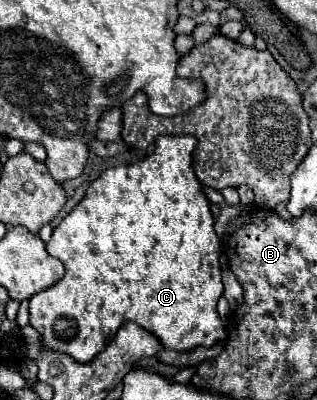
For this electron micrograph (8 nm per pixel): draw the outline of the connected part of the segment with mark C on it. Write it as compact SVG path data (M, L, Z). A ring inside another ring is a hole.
M162 135L162 137L158 137L154 155L150 155L148 159L144 159L140 163L134 163L134 165L112 167L112 169L104 171L88 187L88 191L86 191L84 199L78 203L78 207L74 207L62 219L62 223L54 229L50 241L46 243L46 249L52 257L56 257L64 263L66 273L64 273L62 281L58 281L54 287L50 287L50 289L46 289L46 291L42 291L42 293L38 293L30 299L30 325L42 333L46 347L50 347L54 351L68 353L70 357L74 357L80 363L88 363L96 353L100 353L106 347L106 343L110 343L116 329L124 321L138 323L146 331L154 333L166 349L174 349L174 351L190 351L194 347L212 347L214 343L226 339L226 325L224 325L224 321L220 319L220 315L216 311L216 303L218 303L218 299L224 291L219 259L220 238L214 231L214 217L212 217L212 211L210 211L210 201L204 195L202 183L194 173L194 151L196 151L196 147L198 147L198 141L192 135L182 135L182 137Z

